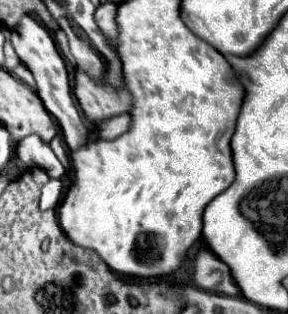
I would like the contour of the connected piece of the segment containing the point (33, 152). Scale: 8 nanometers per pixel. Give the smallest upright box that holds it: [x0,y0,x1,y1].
[17,137,65,179]

